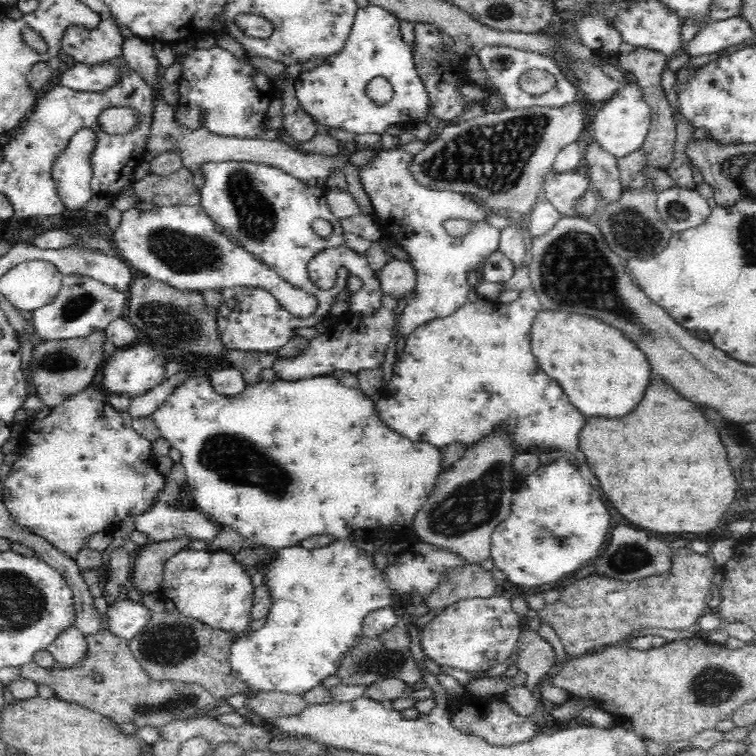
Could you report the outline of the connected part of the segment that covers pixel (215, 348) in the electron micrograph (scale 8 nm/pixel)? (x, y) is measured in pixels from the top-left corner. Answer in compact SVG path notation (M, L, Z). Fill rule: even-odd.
M142 277L132 281L130 288L130 302L128 306L127 321L133 324L138 332L142 330L156 347L164 346L169 352L166 353L166 362L177 361L181 371L191 373L191 377L209 376L214 371L222 370L230 366L243 374L246 384L253 385L262 380L260 373L265 368L272 368L273 362L278 359L278 351L265 352L258 365L251 366L250 353L248 351L230 350L218 340L217 316L208 310L204 296L199 292L176 290L169 283L160 282L154 278ZM210 361L227 361L210 367Z

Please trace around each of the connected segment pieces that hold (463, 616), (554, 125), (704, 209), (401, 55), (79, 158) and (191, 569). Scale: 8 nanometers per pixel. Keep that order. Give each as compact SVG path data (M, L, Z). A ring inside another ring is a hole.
M504 596L459 600L438 611L420 632L422 650L440 667L462 671L488 671L502 664L515 652L520 638L520 615Z
M580 95L562 108L505 108L463 122L447 122L440 136L413 156L410 173L424 187L478 197L486 207L510 212L524 223L541 199L545 175L556 155L583 134L586 112L590 102Z
M671 187L658 192L657 211L669 230L684 232L704 224L712 210L698 190Z
M375 4L356 10L352 32L338 54L326 58L326 63L311 71L300 73L294 83L296 98L304 112L326 128L343 128L356 134L382 134L390 124L429 120L429 96L415 69L413 52L402 41L399 20ZM374 77L381 77L392 85L392 100L384 106L374 104L366 94L367 84Z
M83 131L73 139L66 155L54 160L52 179L59 196L68 210L80 210L93 198L91 144L95 140L91 131Z
M184 549L174 553L166 560L163 579L159 590L162 598L172 600L178 611L184 616L195 618L212 628L220 631L232 631L235 634L246 633L246 628L252 618L250 611L253 609L253 596L255 588L252 586L250 576L232 554L228 552L208 552L204 550Z

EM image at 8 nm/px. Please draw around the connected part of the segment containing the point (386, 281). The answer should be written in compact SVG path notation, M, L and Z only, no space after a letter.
M393 259L378 272L381 290L398 300L416 288L416 269L408 261Z

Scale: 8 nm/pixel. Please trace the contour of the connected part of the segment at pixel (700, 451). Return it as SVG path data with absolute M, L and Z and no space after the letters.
M652 376L648 388L646 388L646 396L642 400L642 404L638 403L636 410L630 412L630 416L626 414L624 418L600 418L599 416L594 416L586 418L586 424L582 427L580 431L580 448L584 452L587 464L590 464L592 472L596 474L596 478L600 480L600 488L602 492L606 492L604 496L616 504L616 508L622 512L622 516L626 516L628 522L640 526L640 528L646 528L650 532L662 532L662 534L680 534L684 532L690 533L708 533L714 530L720 522L720 518L730 510L730 506L734 504L734 496L736 496L736 488L739 486L739 479L736 472L732 470L729 460L727 459L726 447L722 445L720 441L720 430L717 428L717 424L713 424L707 420L703 415L703 410L699 408L699 405L684 398L672 385L663 382L661 378L657 376Z

